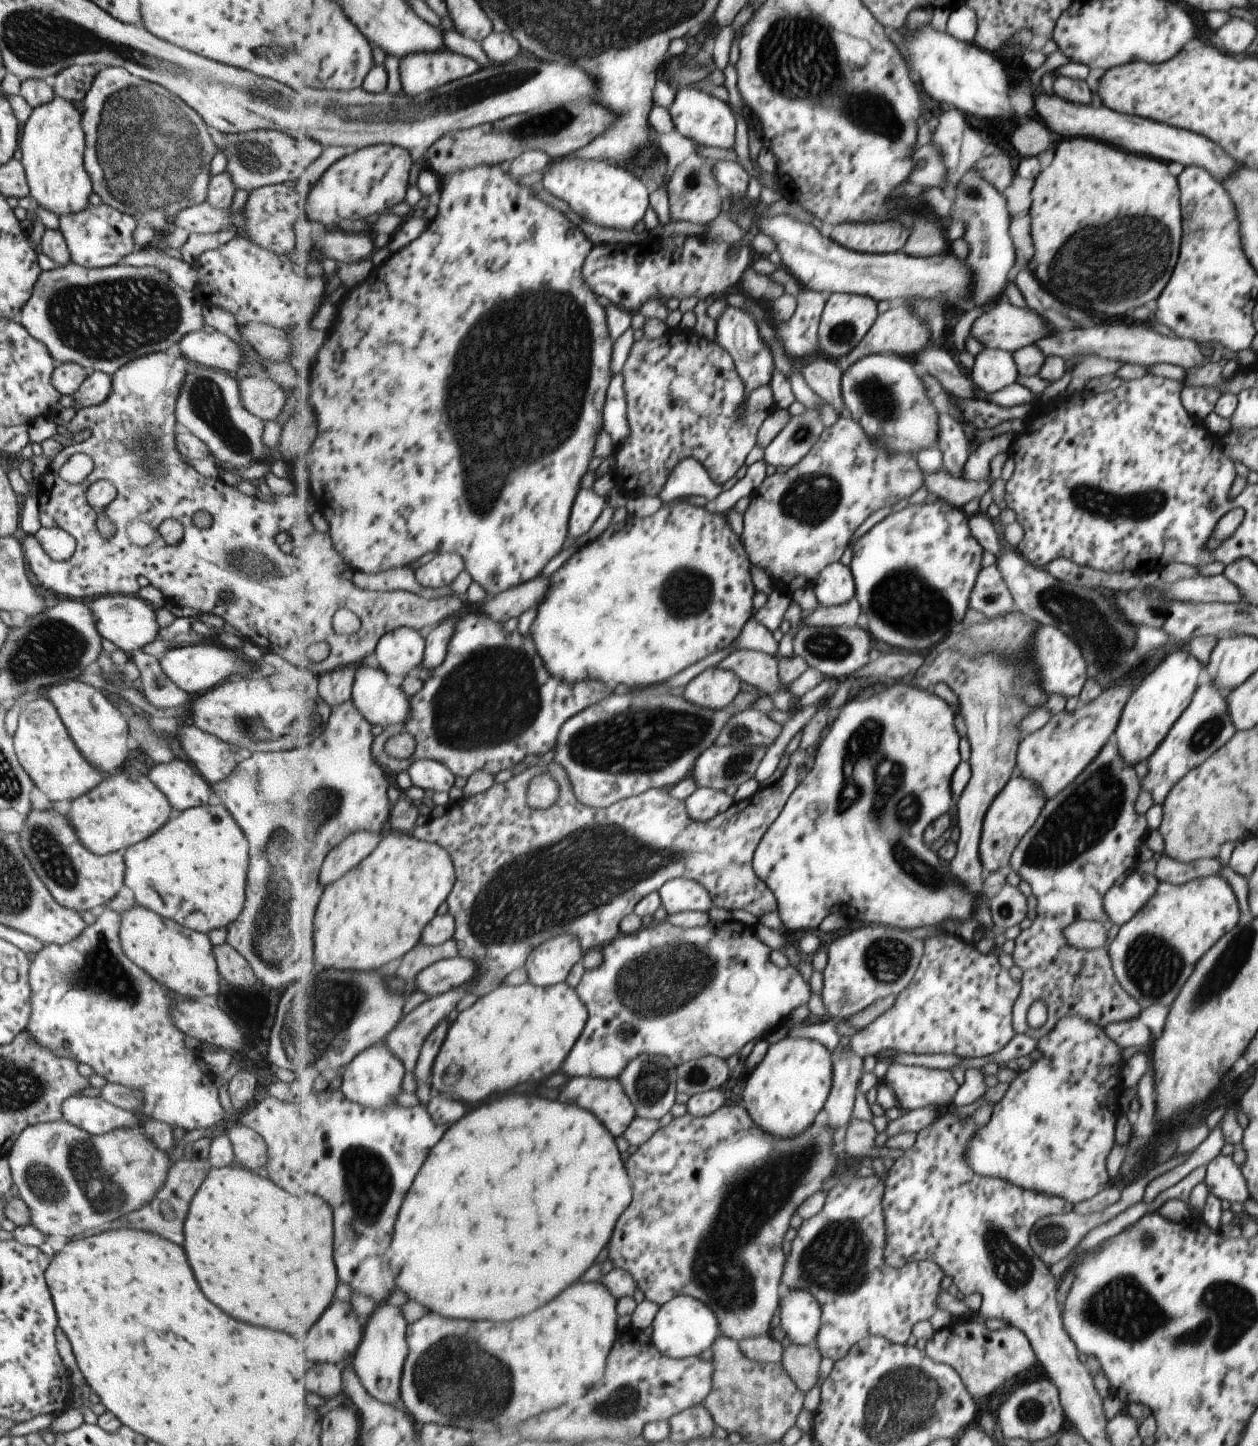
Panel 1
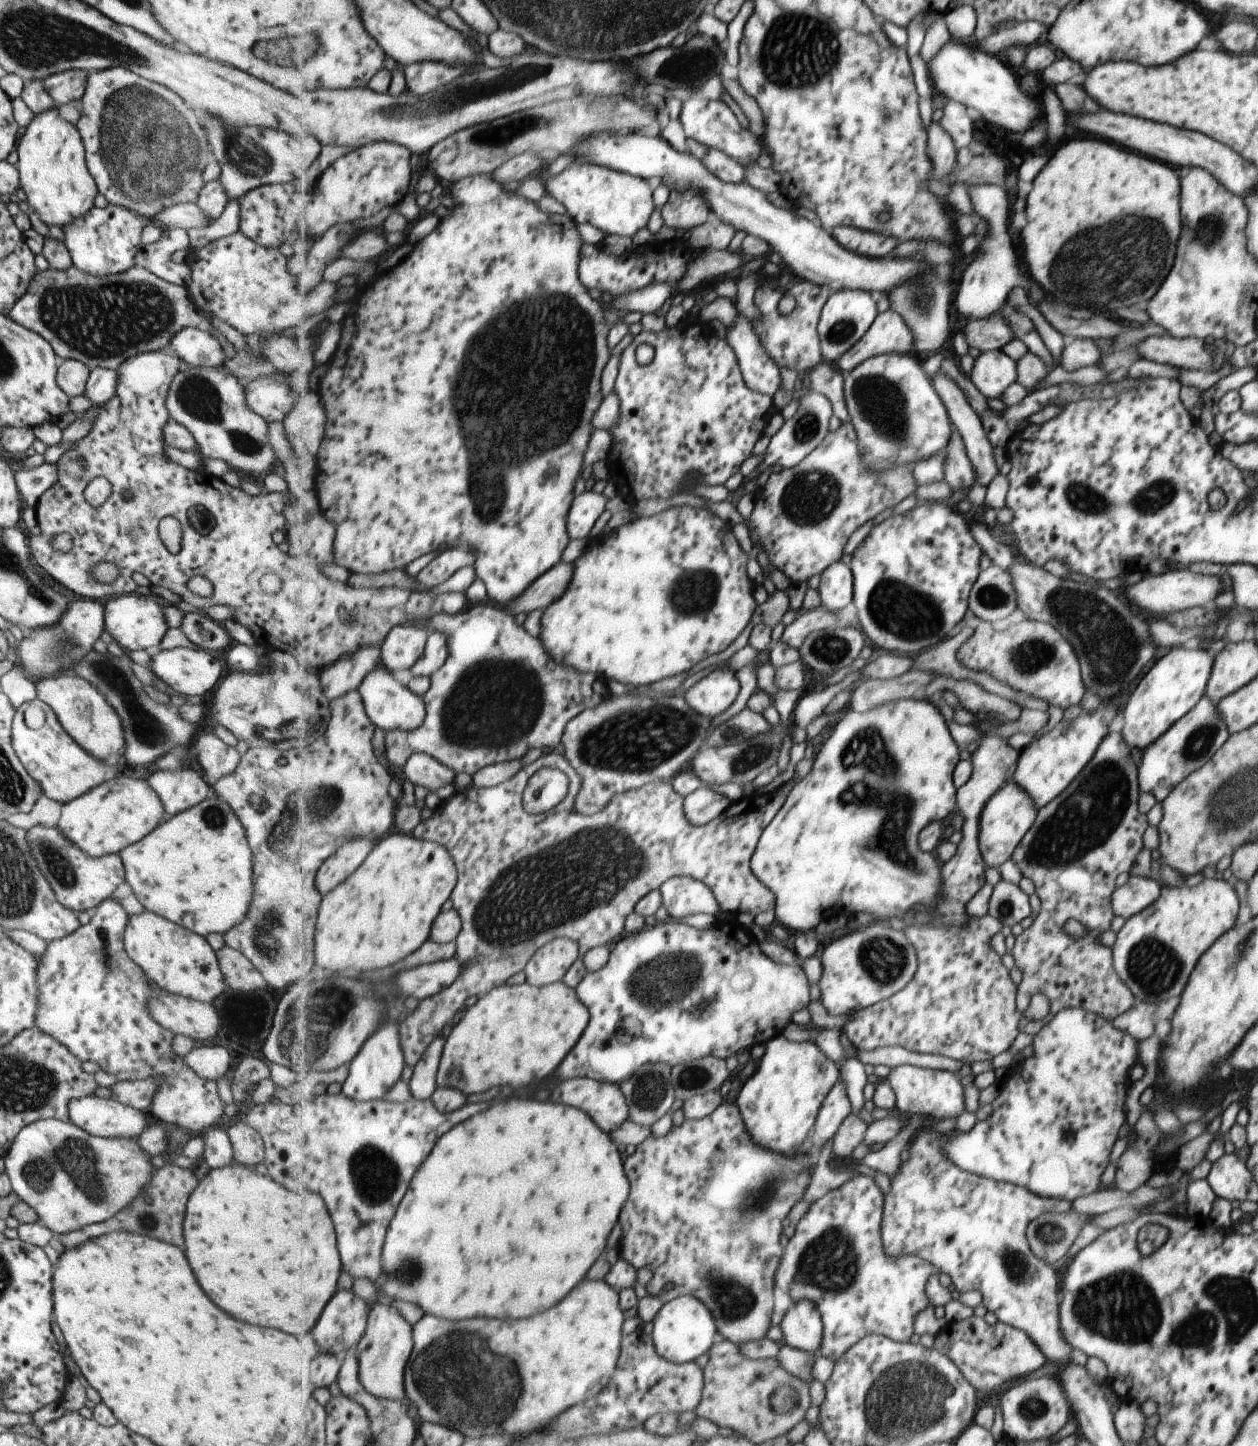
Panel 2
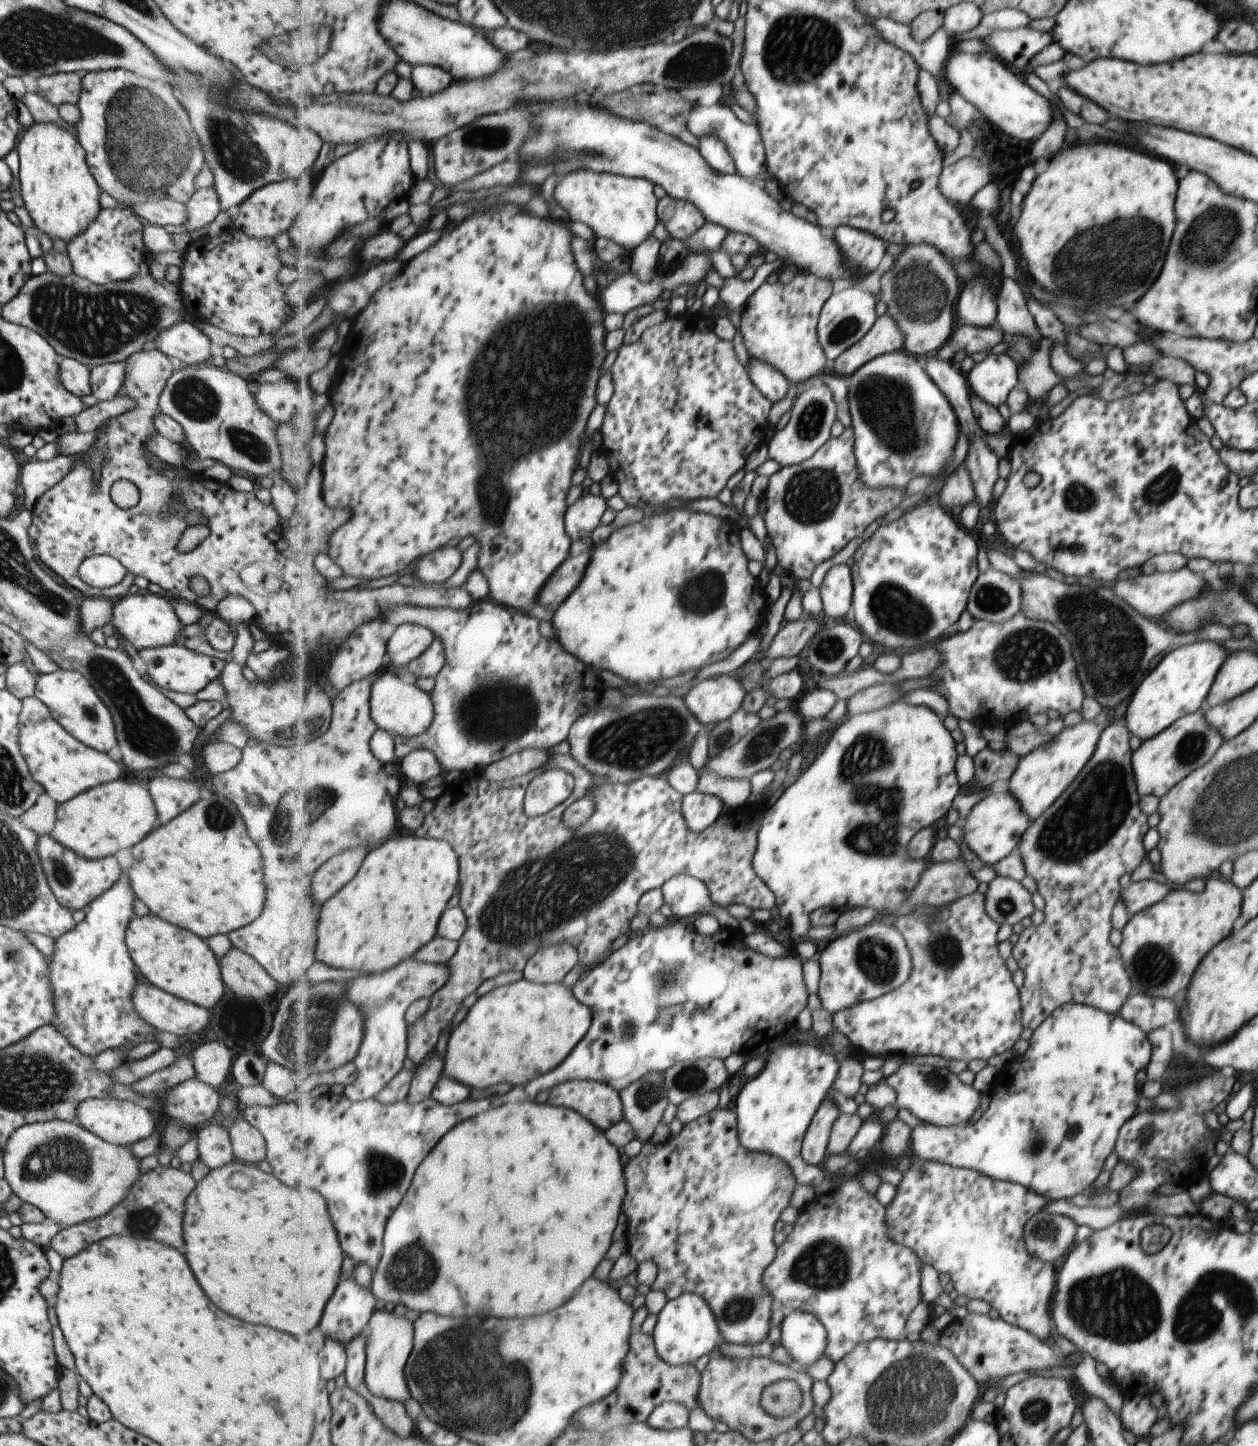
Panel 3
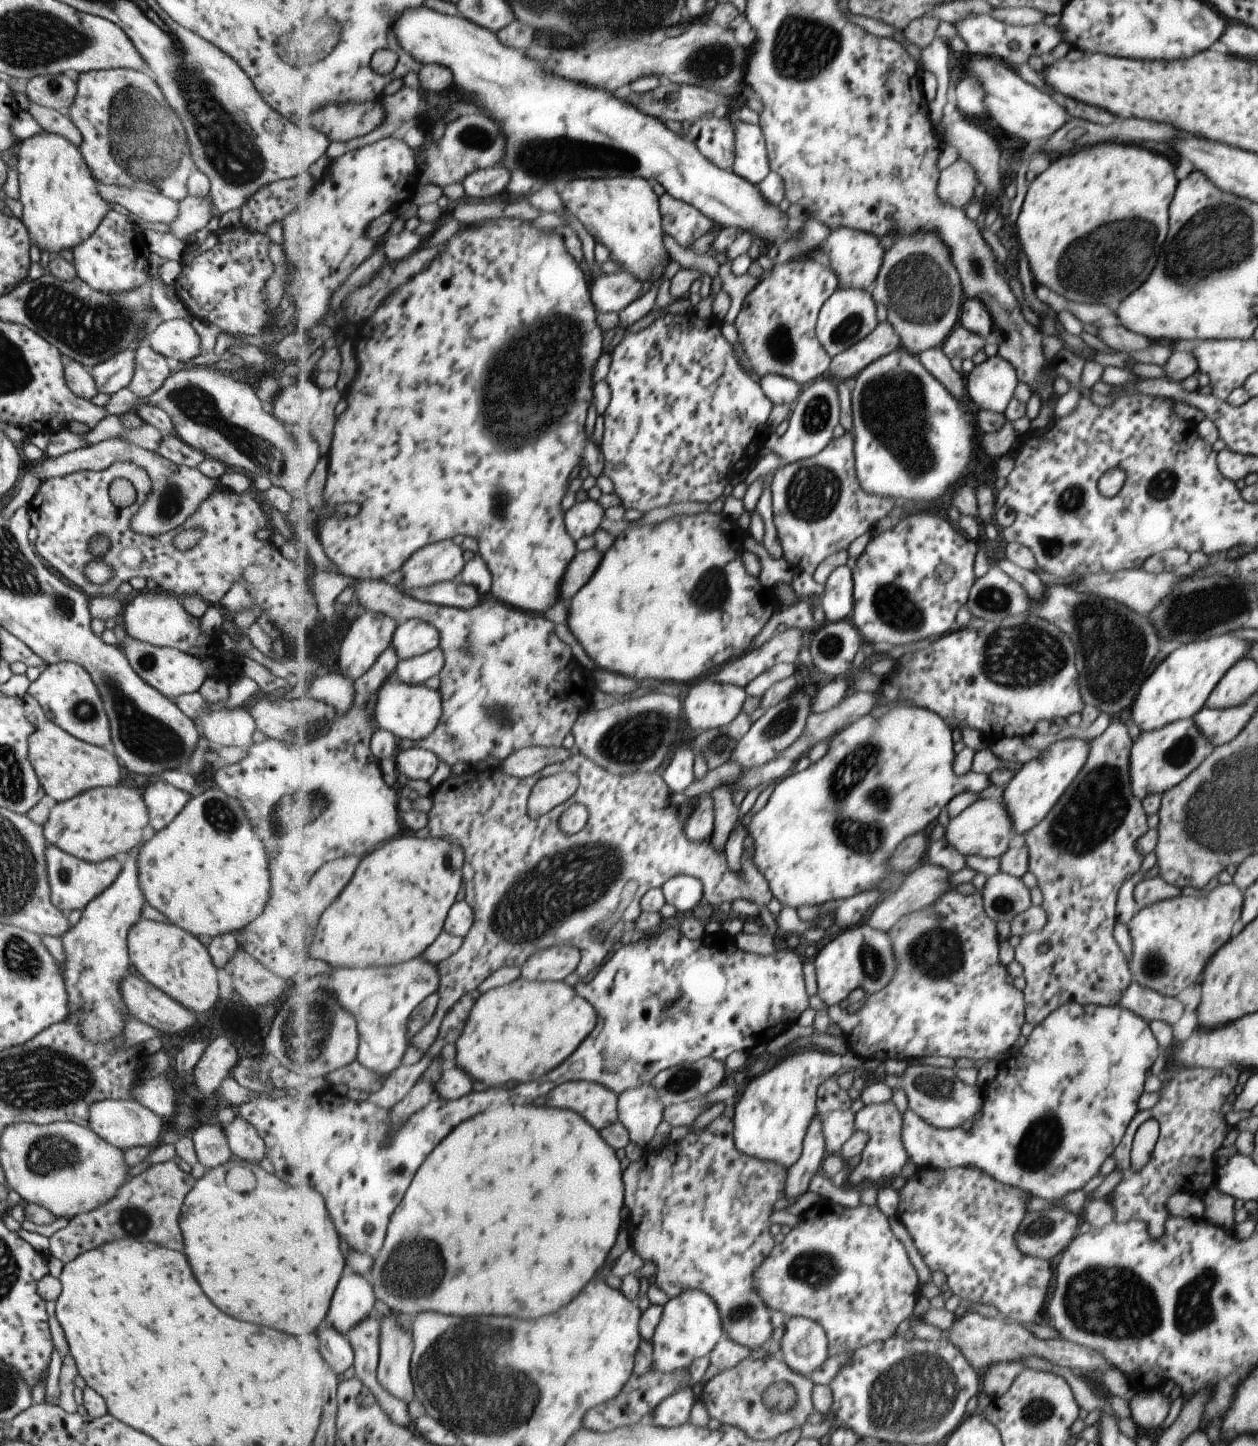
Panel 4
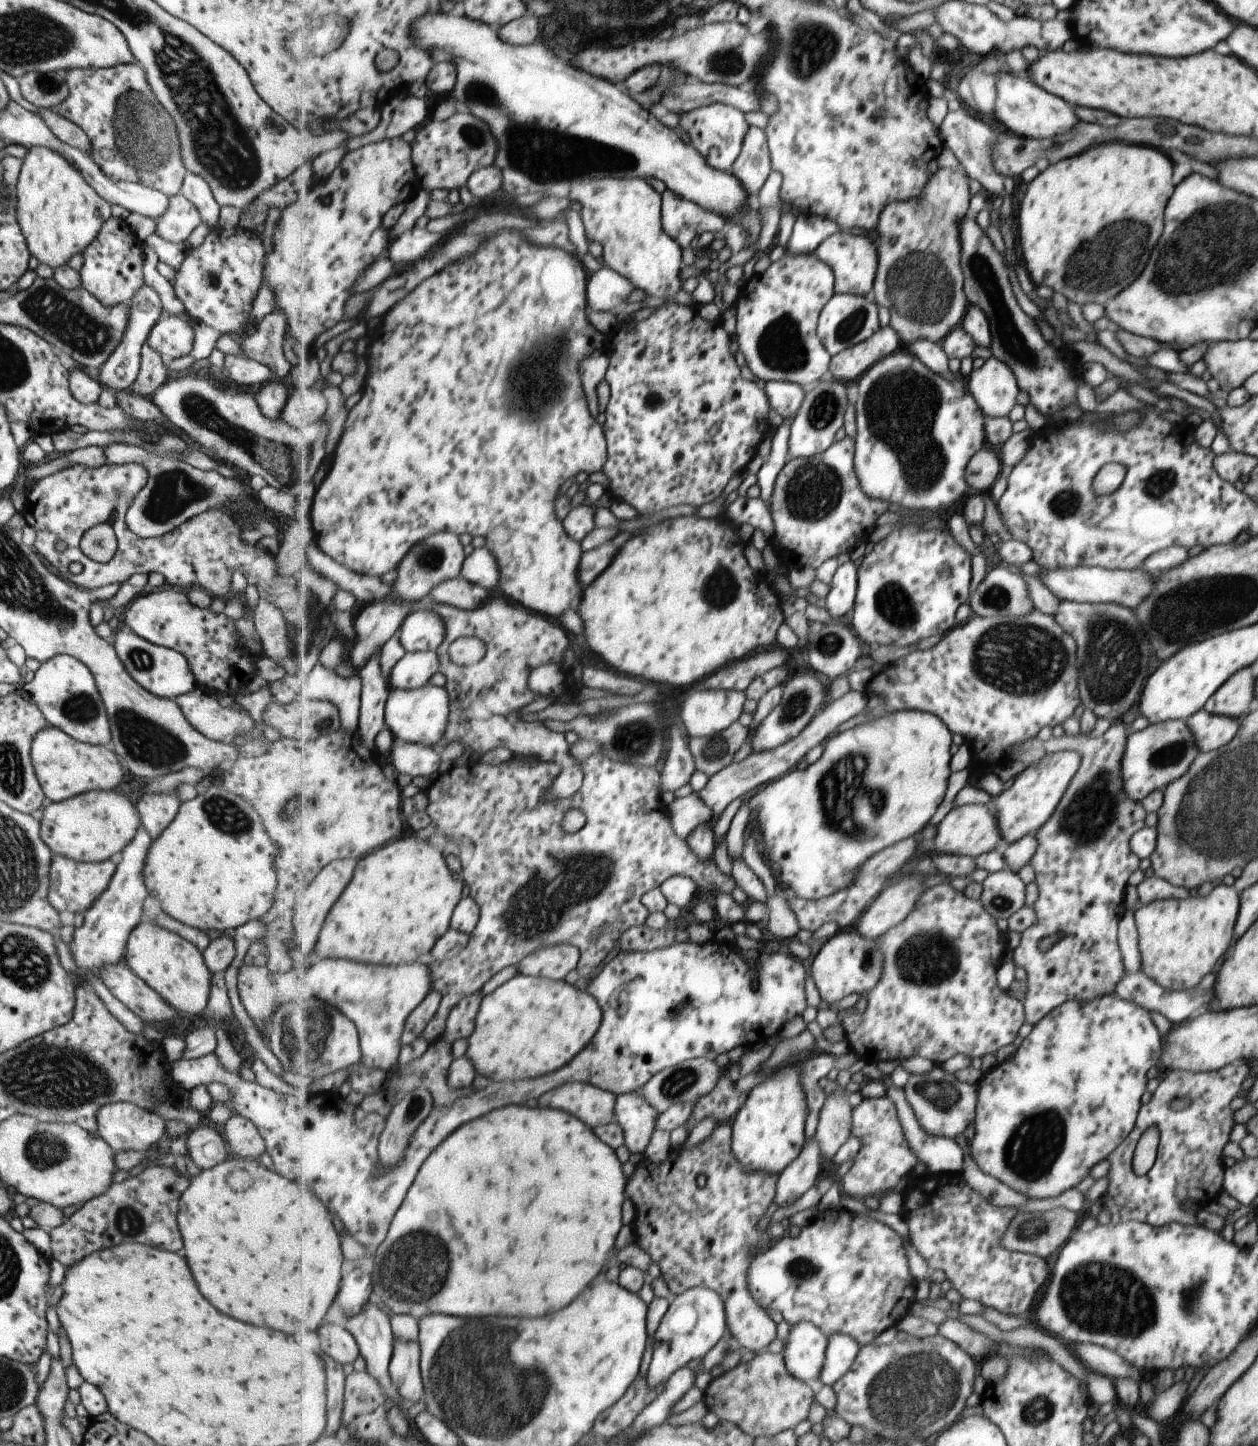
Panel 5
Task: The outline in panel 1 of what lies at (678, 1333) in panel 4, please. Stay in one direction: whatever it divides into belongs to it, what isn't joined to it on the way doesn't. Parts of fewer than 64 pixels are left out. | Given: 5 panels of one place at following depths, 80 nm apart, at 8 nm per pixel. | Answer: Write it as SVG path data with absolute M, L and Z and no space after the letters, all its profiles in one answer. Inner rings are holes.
M679 1295L661 1306L652 1324L652 1339L662 1353L676 1359L701 1356L721 1334L720 1320L713 1309L691 1295Z

